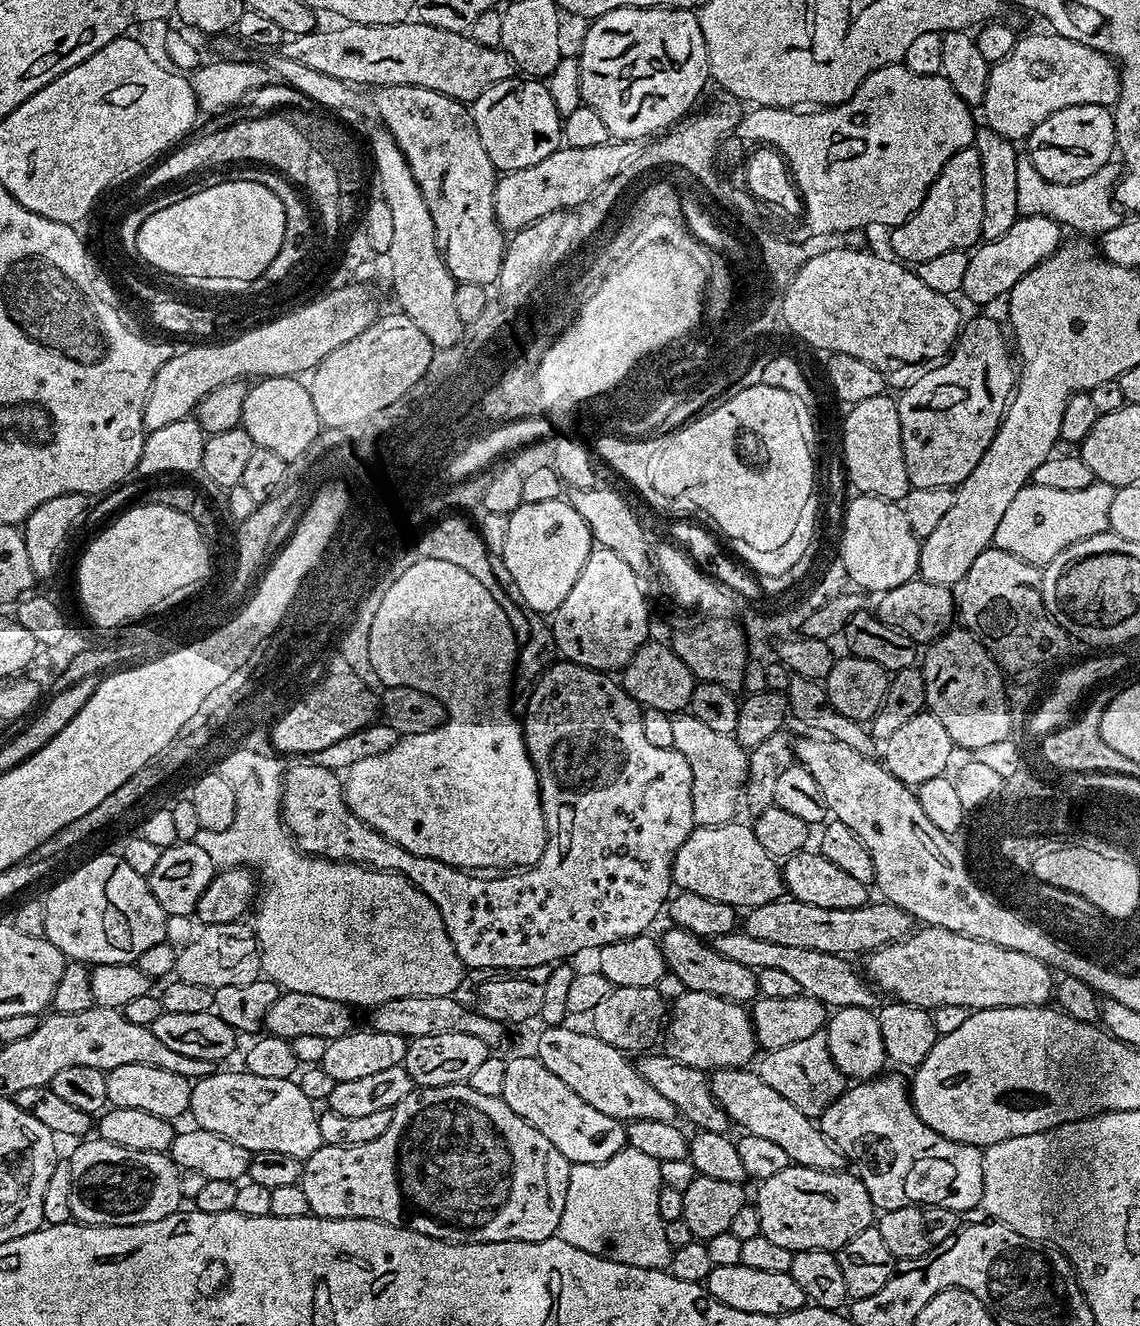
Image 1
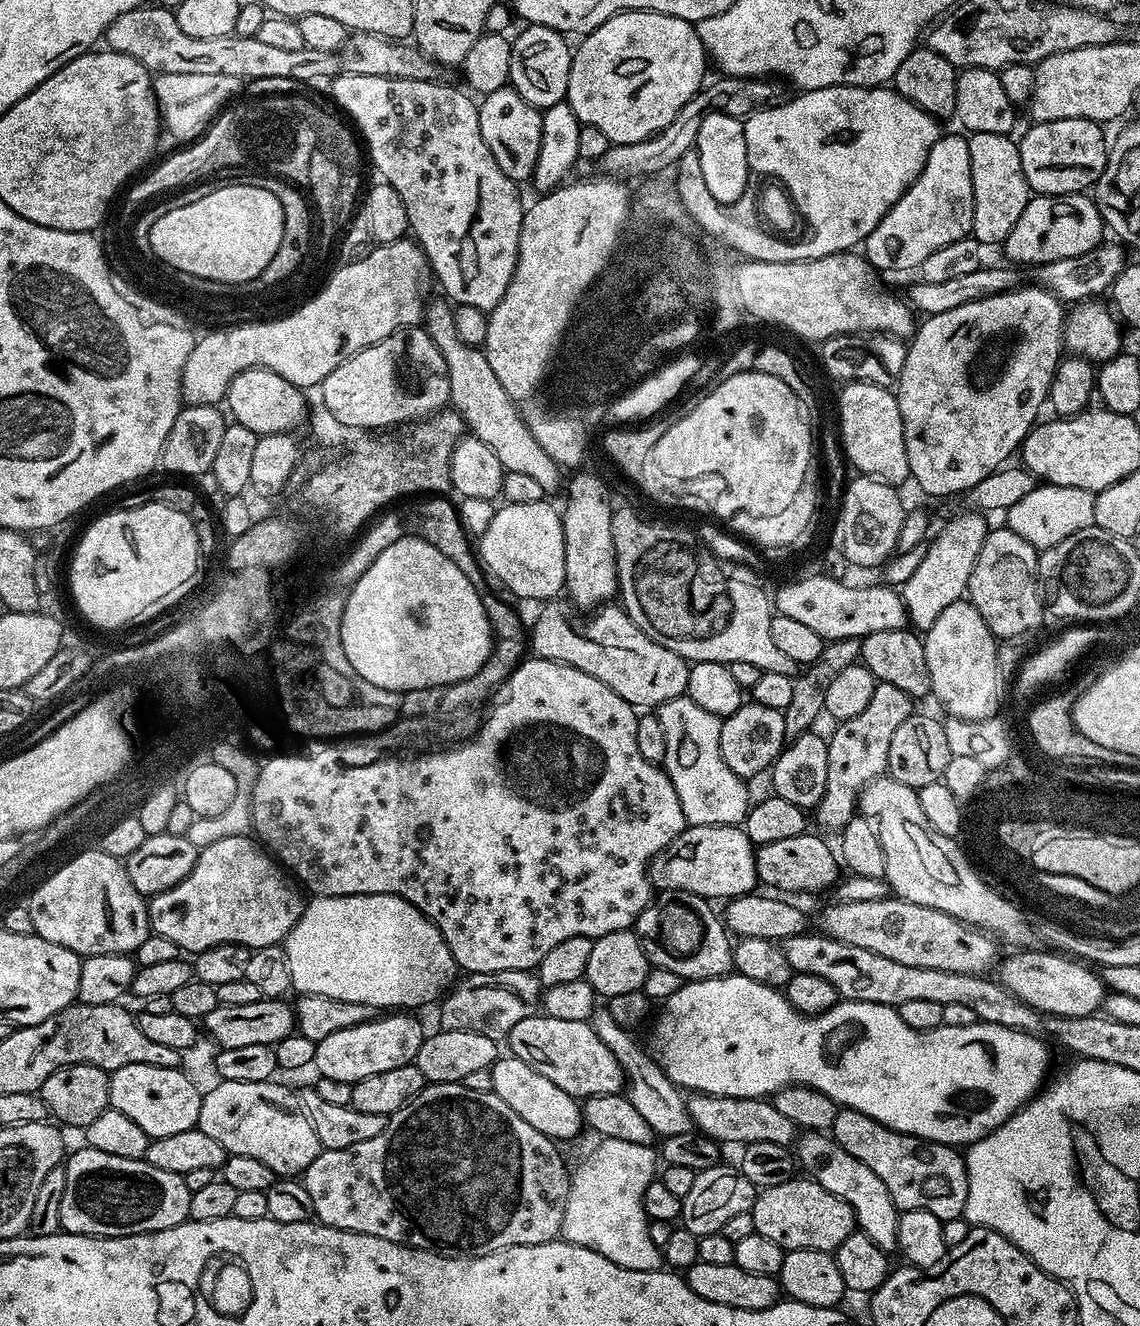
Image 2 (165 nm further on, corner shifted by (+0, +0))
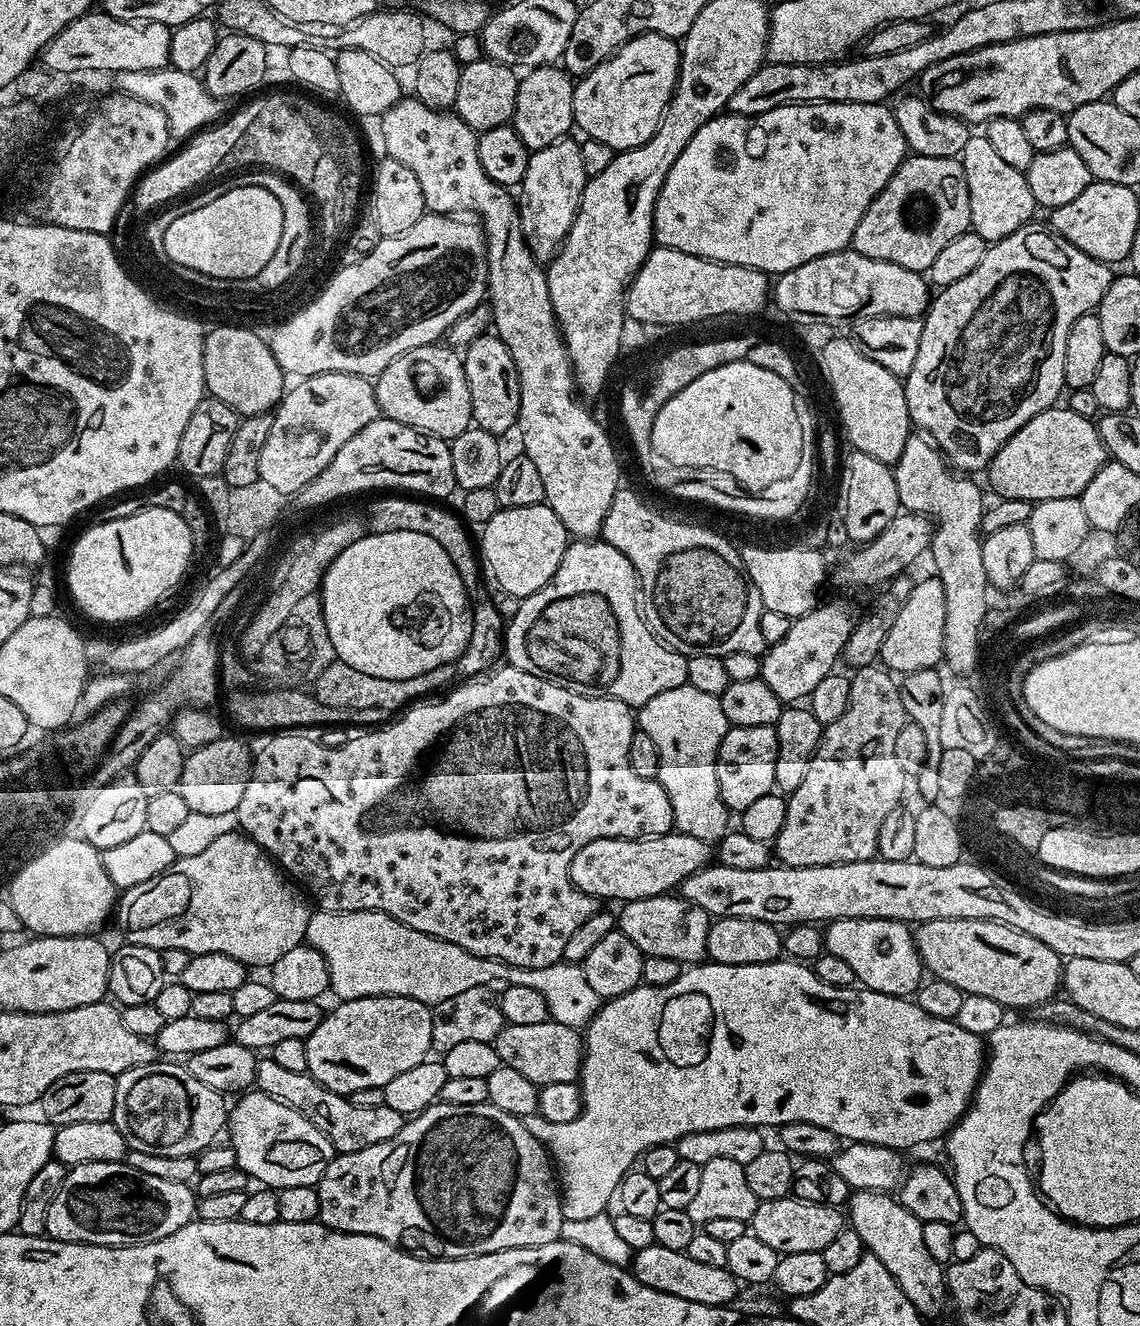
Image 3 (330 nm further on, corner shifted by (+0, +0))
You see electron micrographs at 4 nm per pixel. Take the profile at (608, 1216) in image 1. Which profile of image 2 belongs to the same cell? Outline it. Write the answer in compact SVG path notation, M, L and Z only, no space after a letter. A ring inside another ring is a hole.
M618 1138L601 1139L599 1143L600 1145L571 1173L564 1221L560 1227L563 1239L570 1244L594 1250L602 1254L602 1258L610 1258L610 1262L626 1270L655 1272L662 1264L662 1249L650 1242L649 1218L644 1213L644 1191L658 1176L657 1149L652 1144L622 1142Z

